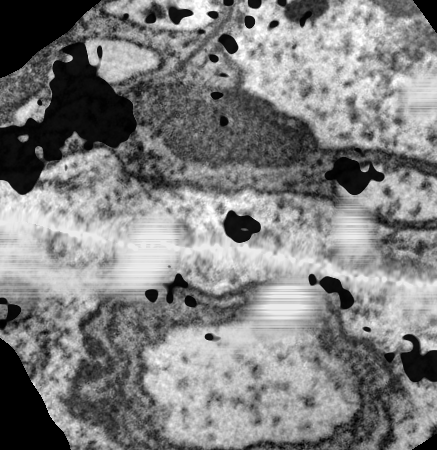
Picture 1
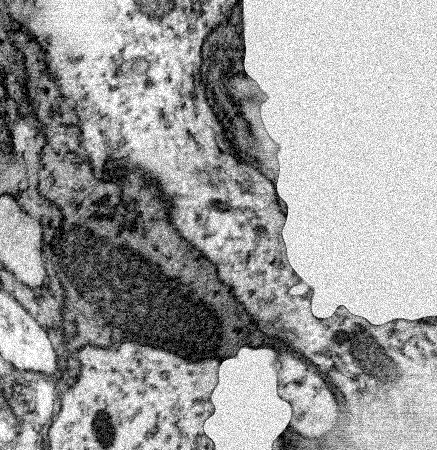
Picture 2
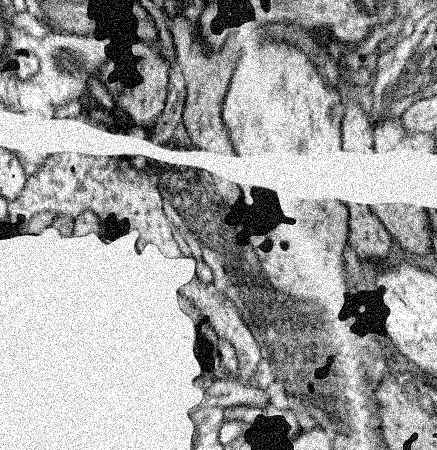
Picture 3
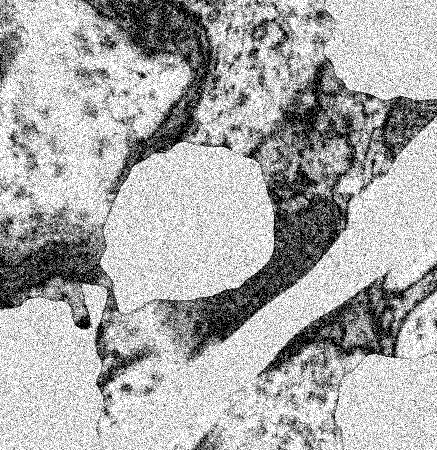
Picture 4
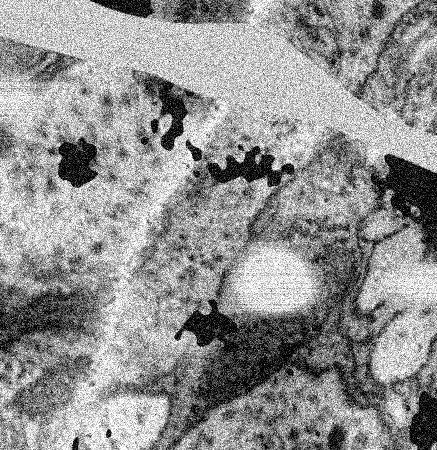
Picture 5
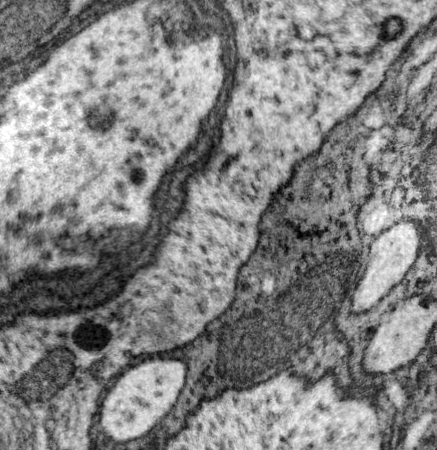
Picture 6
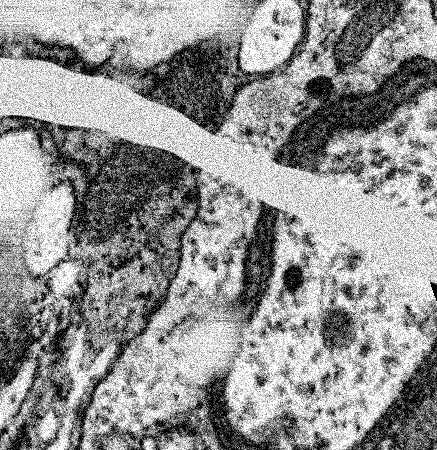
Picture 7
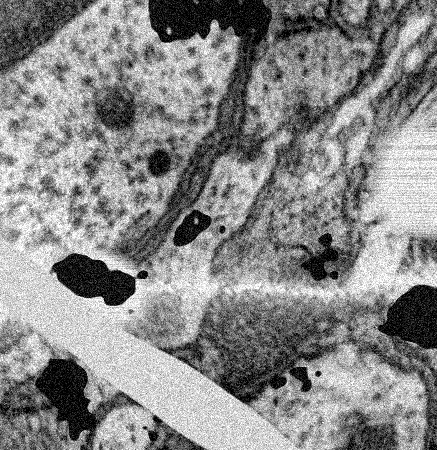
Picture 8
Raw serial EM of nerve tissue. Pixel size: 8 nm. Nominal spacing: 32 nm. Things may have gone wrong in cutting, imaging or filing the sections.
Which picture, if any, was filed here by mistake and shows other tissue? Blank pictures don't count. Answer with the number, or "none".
3

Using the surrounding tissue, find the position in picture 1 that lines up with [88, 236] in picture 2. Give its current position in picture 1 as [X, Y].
[148, 119]

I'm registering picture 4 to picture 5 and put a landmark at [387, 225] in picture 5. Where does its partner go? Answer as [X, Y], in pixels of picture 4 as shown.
[355, 183]

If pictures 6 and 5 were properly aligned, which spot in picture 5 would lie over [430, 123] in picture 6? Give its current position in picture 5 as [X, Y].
[430, 105]

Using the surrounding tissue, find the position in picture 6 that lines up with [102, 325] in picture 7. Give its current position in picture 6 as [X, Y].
[339, 170]

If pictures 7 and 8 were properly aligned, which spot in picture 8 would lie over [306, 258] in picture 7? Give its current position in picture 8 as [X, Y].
[141, 177]

